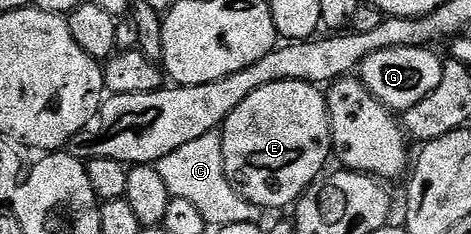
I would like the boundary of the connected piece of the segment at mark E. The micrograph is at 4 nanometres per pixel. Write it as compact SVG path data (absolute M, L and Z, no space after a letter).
M303 81L263 85L225 118L220 136L225 172L233 188L256 207L292 208L322 178L321 170L331 159L333 138L326 92L318 84Z

